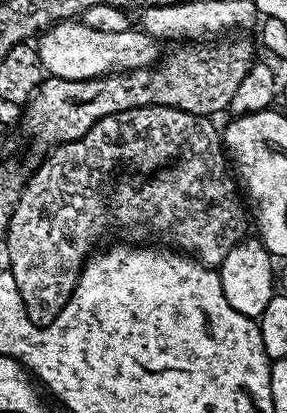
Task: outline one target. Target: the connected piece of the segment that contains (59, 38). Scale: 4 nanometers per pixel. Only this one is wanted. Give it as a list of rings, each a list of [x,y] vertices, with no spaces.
[[[70,19],[56,22],[46,29],[40,34],[36,47],[48,76],[82,81],[115,73],[132,73],[134,69],[150,68],[158,60],[159,42],[156,37],[137,27],[116,32],[99,31],[82,24],[80,20]]]

